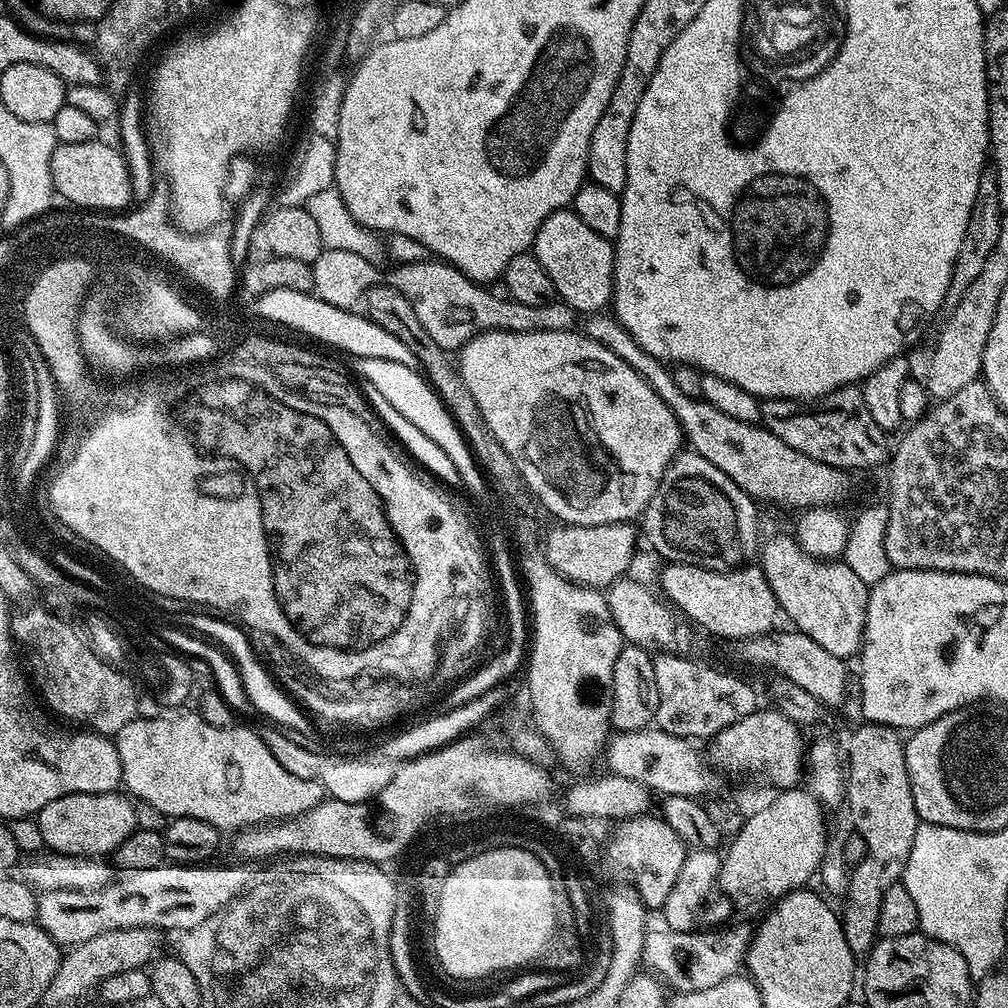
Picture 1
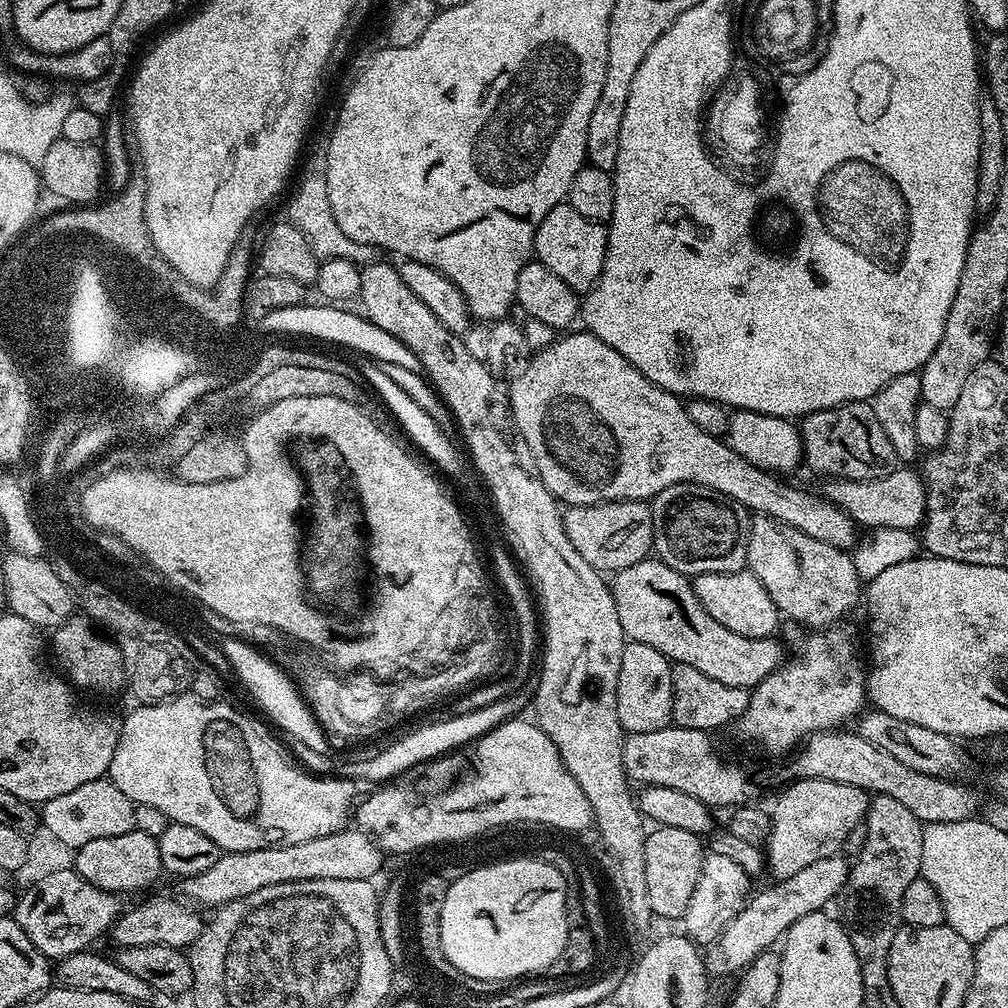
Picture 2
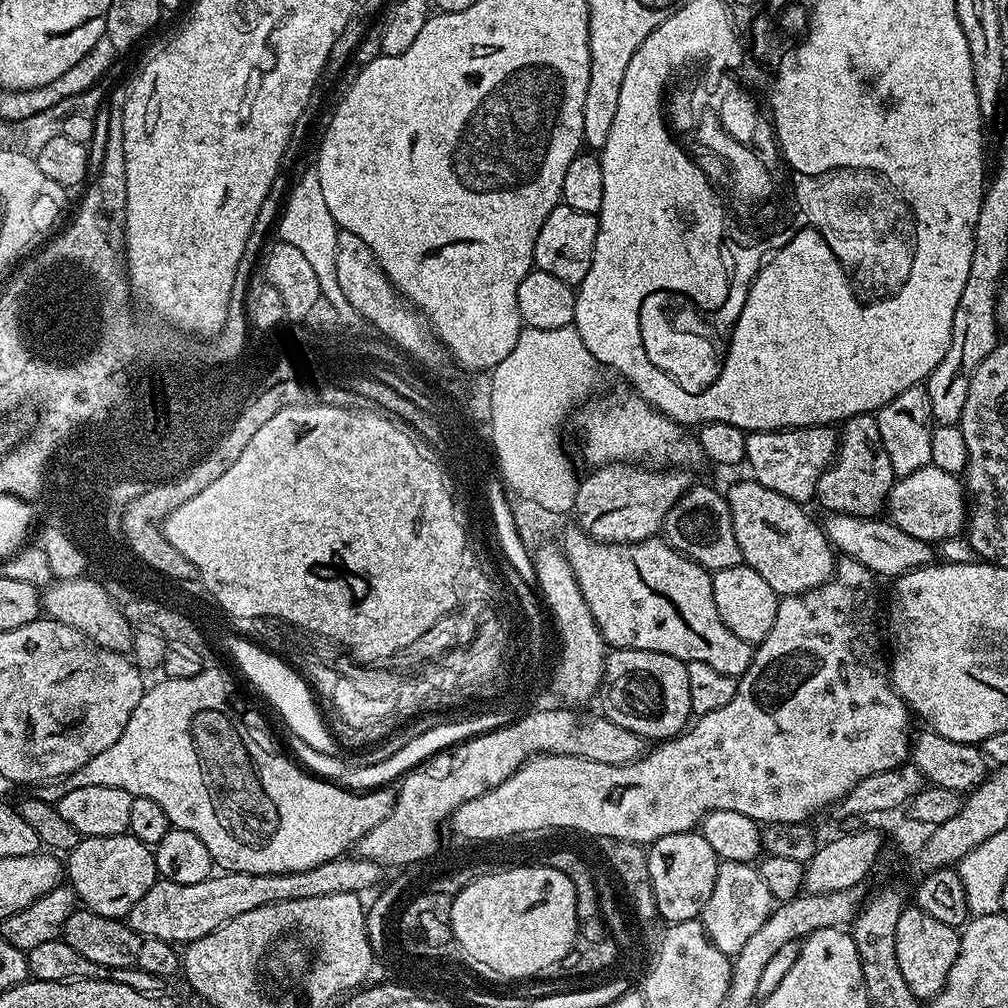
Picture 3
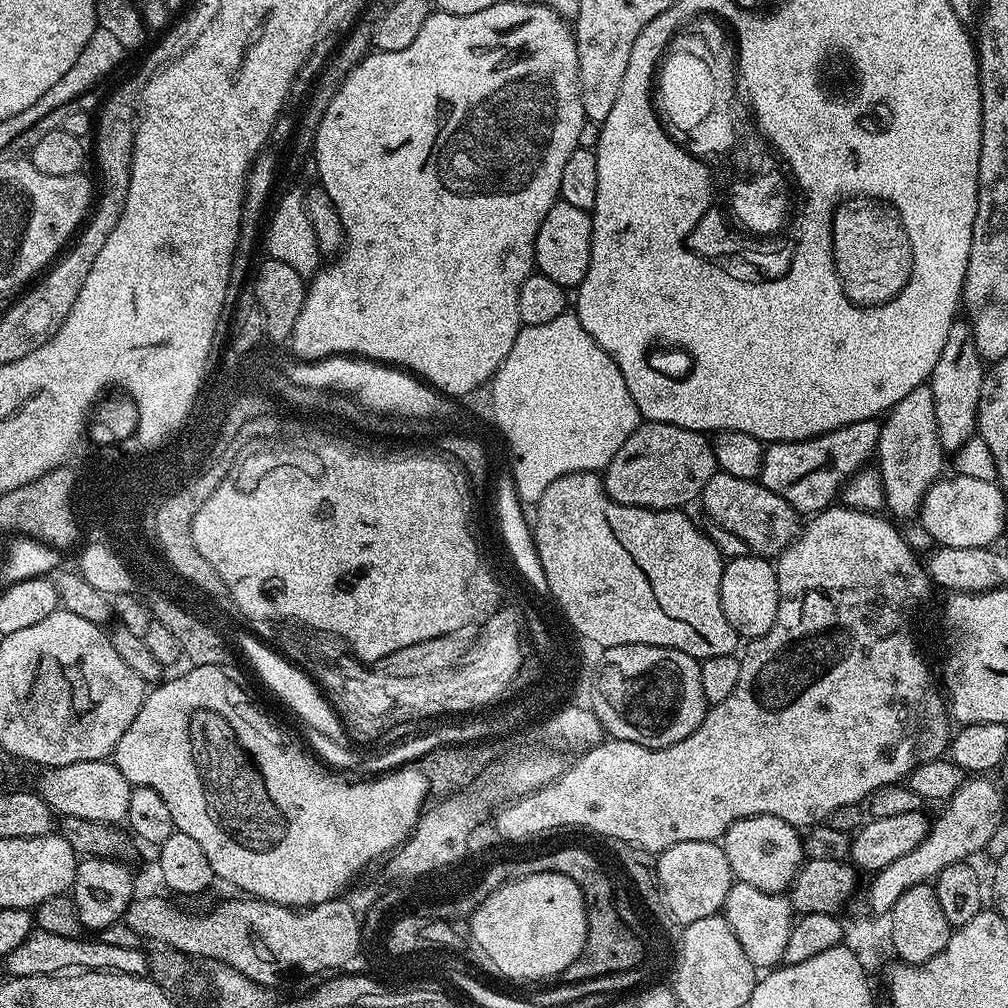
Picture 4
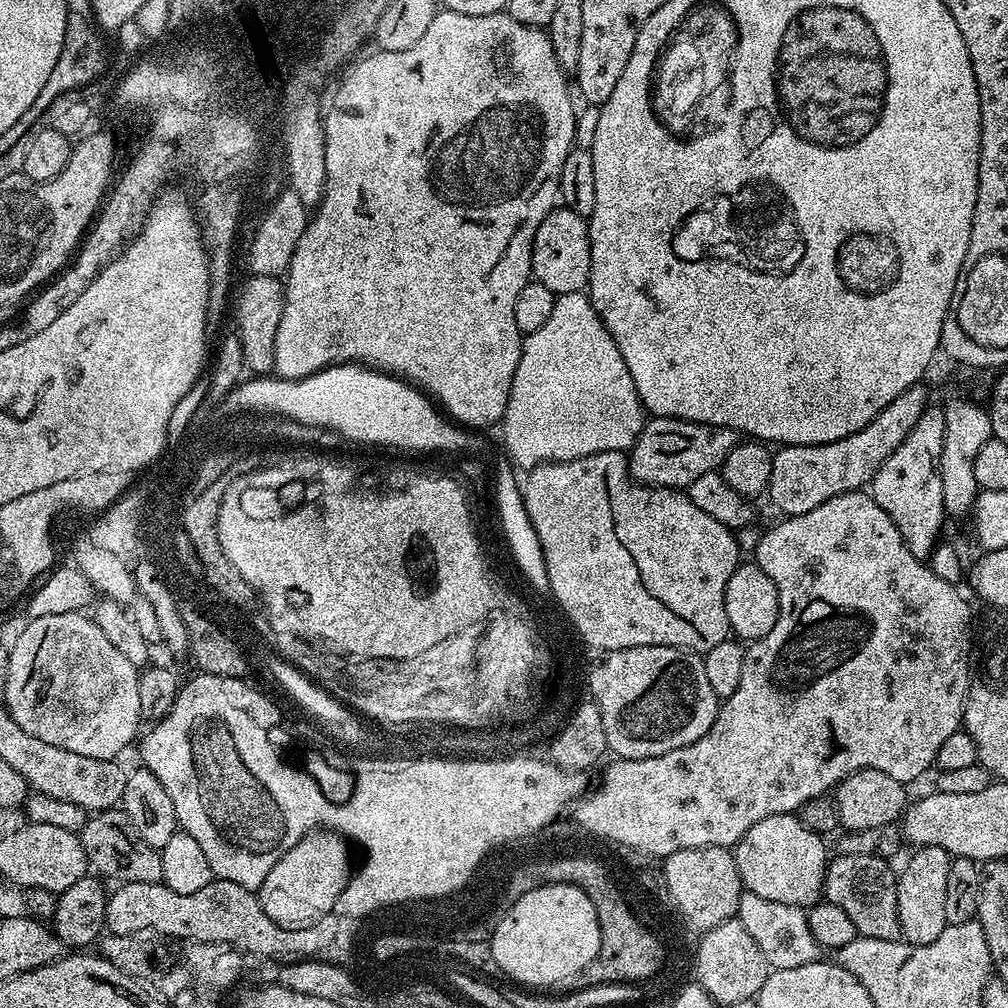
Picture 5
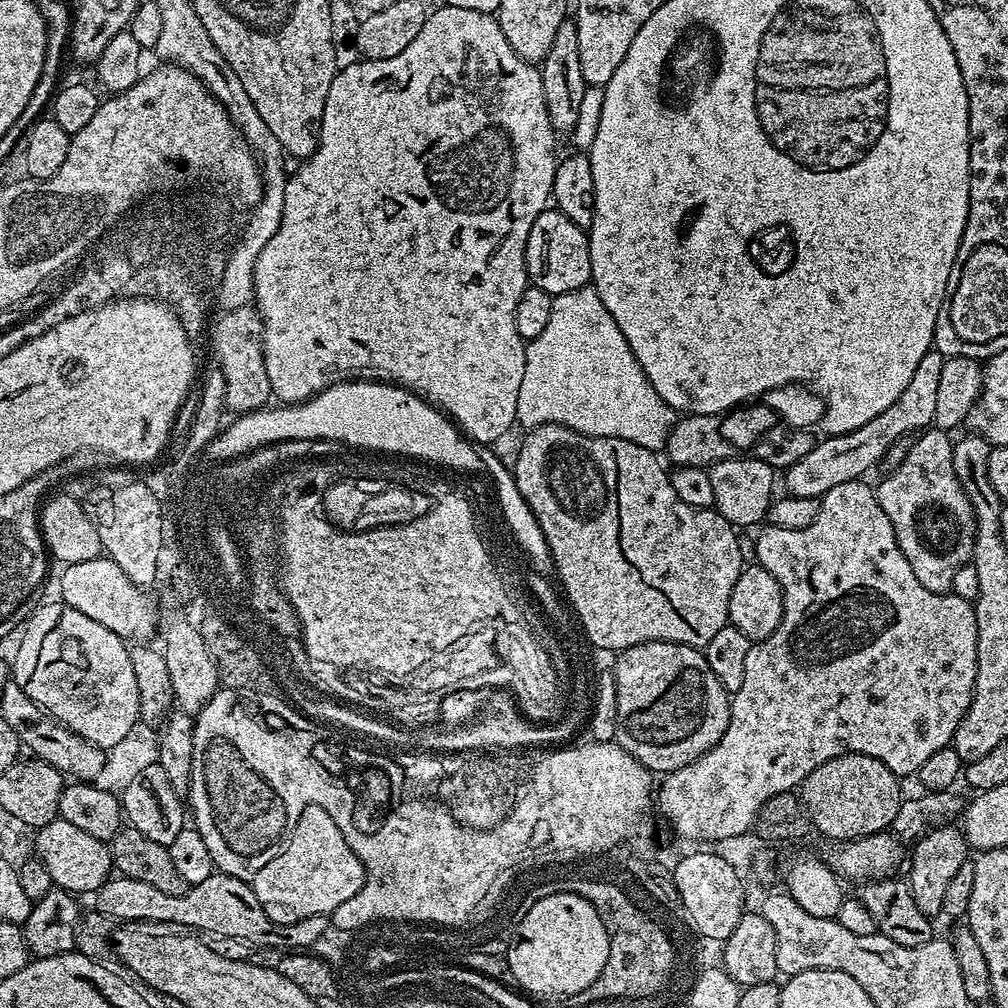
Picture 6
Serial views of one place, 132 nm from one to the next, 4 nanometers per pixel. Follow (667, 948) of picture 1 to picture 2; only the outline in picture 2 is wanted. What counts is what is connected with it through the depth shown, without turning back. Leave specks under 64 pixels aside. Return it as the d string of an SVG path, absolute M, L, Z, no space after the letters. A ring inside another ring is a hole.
M840 854L818 858L818 862L798 870L798 874L785 880L776 880L761 892L753 891L743 910L730 922L730 926L726 926L726 930L722 930L720 938L707 945L707 971L713 977L715 975L735 977L742 973L750 962L754 962L754 958L758 958L758 954L769 951L775 945L772 943L776 939L779 941L787 934L790 926L798 922L798 918L827 909L829 907L827 904L831 900L833 903L844 891L849 867L849 861Z

